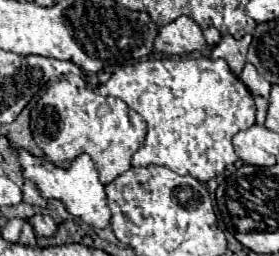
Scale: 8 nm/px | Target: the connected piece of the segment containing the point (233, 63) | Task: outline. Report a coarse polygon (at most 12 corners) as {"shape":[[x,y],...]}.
{"shape":[[224,35],[210,53],[212,59],[224,59],[238,75],[247,62],[252,39],[239,40]]}

